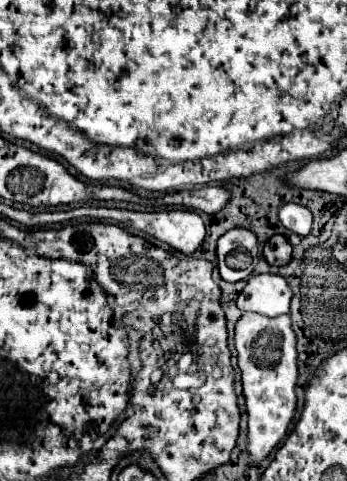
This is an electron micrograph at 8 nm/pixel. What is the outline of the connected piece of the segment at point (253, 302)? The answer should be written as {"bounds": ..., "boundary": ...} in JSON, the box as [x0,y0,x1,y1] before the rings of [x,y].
{"bounds":[237,275,291,317],"boundary":[[[255,275],[249,277],[245,289],[237,299],[241,311],[255,311],[267,317],[277,317],[289,313],[291,289],[281,275]]]}

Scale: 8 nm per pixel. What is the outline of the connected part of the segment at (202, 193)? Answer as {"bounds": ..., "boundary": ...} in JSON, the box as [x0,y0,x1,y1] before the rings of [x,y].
{"bounds":[183,187,231,215],"boundary":[[[201,187],[193,191],[183,191],[183,205],[203,211],[207,215],[221,211],[229,199],[231,199],[231,193],[223,187]]]}

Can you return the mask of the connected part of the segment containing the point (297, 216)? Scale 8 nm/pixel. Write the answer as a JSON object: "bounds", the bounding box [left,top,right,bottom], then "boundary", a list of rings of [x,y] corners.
{"bounds":[279,203,313,237],"boundary":[[[285,203],[281,209],[279,209],[279,221],[293,233],[305,237],[309,235],[311,231],[311,223],[313,223],[313,217],[311,217],[311,211],[299,203]]]}

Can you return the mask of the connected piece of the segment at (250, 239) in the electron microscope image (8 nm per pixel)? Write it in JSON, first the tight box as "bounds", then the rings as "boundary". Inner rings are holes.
{"bounds":[217,227,259,281],"boundary":[[[243,227],[229,229],[217,243],[217,259],[223,281],[247,279],[259,261],[255,233]]]}

